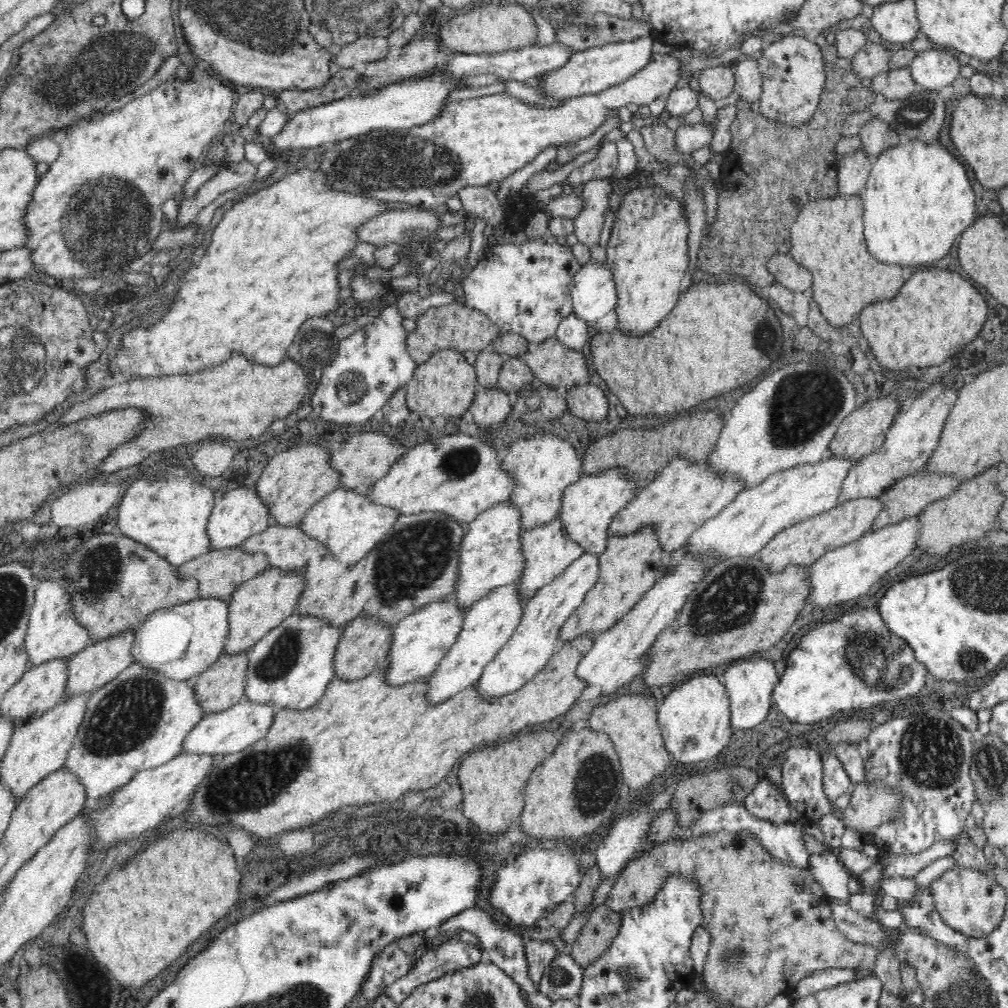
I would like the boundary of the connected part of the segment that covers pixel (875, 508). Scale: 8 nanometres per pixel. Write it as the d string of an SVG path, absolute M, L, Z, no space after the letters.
M858 497L846 500L842 504L824 512L810 516L791 524L788 528L773 536L760 550L764 565L774 572L786 569L788 565L812 565L825 552L836 547L851 543L872 529L872 524L878 519L884 509L884 502L878 497Z

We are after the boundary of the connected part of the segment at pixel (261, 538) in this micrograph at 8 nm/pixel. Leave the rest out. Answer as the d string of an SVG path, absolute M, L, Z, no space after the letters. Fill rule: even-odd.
M272 523L262 532L249 536L243 543L243 546L248 551L264 551L269 556L270 566L283 569L306 567L310 560L318 558L329 551L326 544L306 533L300 524L281 525L280 523Z

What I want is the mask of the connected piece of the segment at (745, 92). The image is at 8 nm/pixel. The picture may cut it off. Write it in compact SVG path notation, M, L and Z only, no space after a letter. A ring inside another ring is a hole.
M742 57L731 63L731 69L735 76L735 91L740 96L741 101L747 104L758 102L761 98L763 78L757 62Z

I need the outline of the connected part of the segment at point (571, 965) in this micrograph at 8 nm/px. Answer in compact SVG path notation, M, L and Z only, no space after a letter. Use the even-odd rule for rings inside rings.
M558 952L557 956L543 970L539 988L553 1001L560 998L576 998L582 986L583 969L575 960Z

